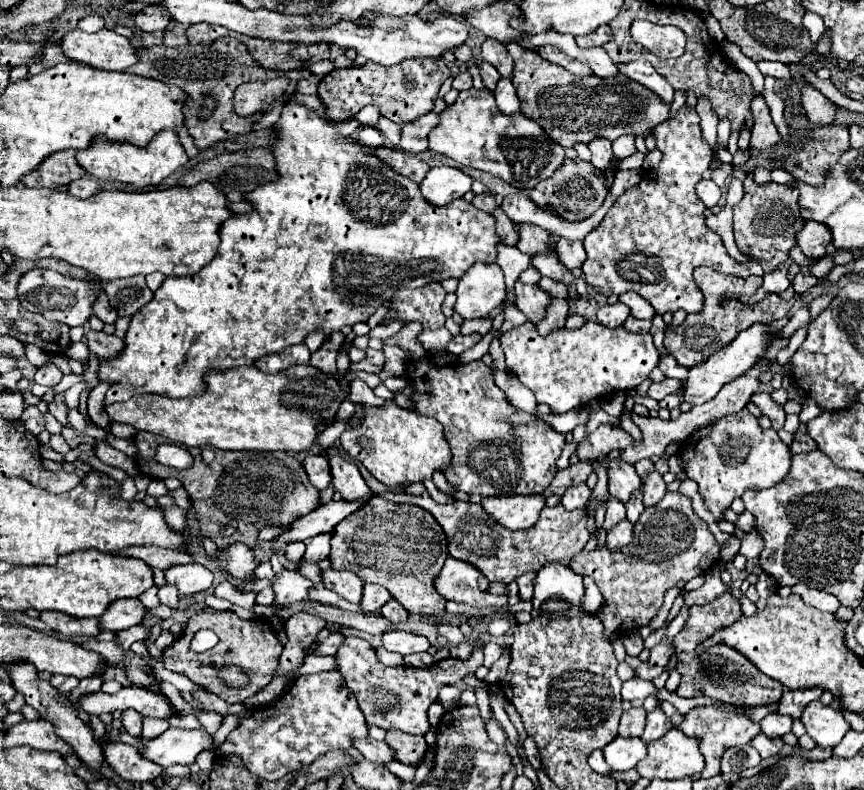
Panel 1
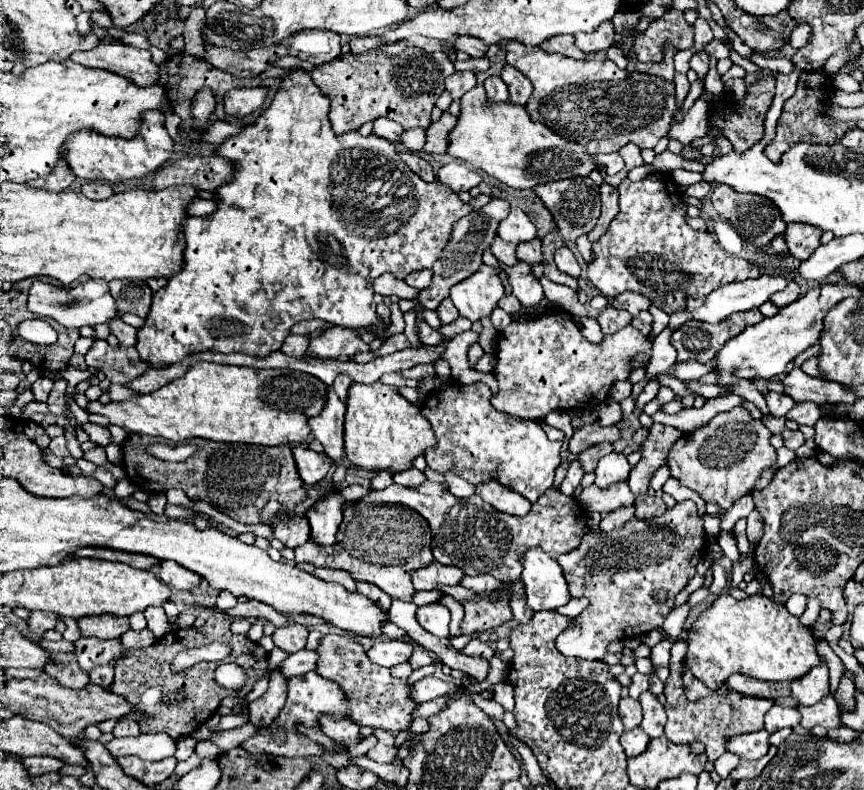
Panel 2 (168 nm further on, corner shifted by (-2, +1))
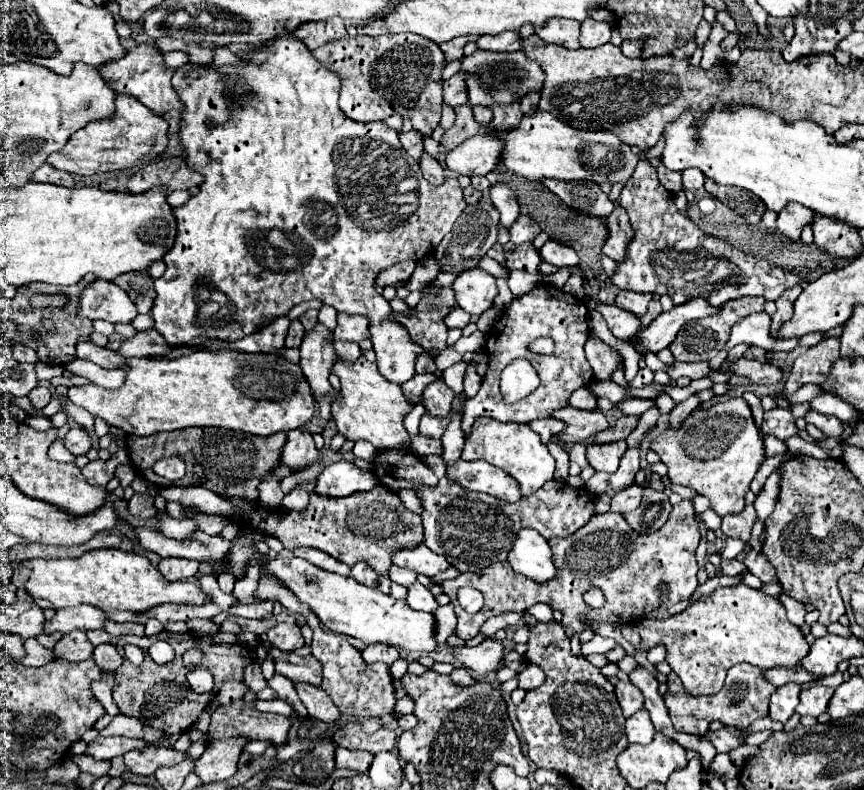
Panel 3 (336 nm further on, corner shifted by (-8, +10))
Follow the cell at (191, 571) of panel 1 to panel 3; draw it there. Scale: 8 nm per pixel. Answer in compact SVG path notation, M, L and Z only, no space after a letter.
M163 558L159 562L159 572L167 580L187 580L187 578L193 578L193 576L197 576L197 568L199 568L199 562L185 560L185 558Z

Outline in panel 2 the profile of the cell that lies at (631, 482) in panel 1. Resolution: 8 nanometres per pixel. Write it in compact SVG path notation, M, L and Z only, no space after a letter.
M609 453L603 459L599 459L595 469L595 485L597 487L609 487L617 481L627 481L631 471L631 465L623 453Z

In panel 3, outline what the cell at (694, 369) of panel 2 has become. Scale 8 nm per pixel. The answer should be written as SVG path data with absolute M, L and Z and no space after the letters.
M765 312L751 314L733 326L733 332L725 344L725 350L735 348L737 344L751 344L765 350L785 350L791 352L797 346L797 338L793 340L773 340L769 336L769 316Z

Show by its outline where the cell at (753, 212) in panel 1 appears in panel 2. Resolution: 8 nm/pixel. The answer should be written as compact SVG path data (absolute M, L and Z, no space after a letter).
M717 185L711 191L711 203L713 203L715 211L737 229L737 233L741 235L743 241L753 243L757 247L769 245L775 235L783 235L783 231L785 231L785 223L779 217L779 211L767 197L759 197L759 195L751 195L751 193L737 193L735 189L731 189L727 185Z

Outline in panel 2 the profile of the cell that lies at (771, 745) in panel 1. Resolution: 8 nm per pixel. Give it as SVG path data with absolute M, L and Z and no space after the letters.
M757 731L753 733L743 733L733 735L731 739L727 739L727 751L739 755L741 759L761 759L769 749L769 733Z

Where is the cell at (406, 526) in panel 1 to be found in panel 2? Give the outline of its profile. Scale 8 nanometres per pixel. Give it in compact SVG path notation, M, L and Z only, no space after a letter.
M355 503L343 511L343 521L337 531L337 541L333 545L317 545L309 539L305 545L295 547L295 563L313 563L315 567L329 567L329 569L343 569L355 581L367 581L377 585L385 591L391 599L413 599L413 585L411 585L411 571L425 567L433 561L431 555L431 531L427 521L403 507L391 503Z

